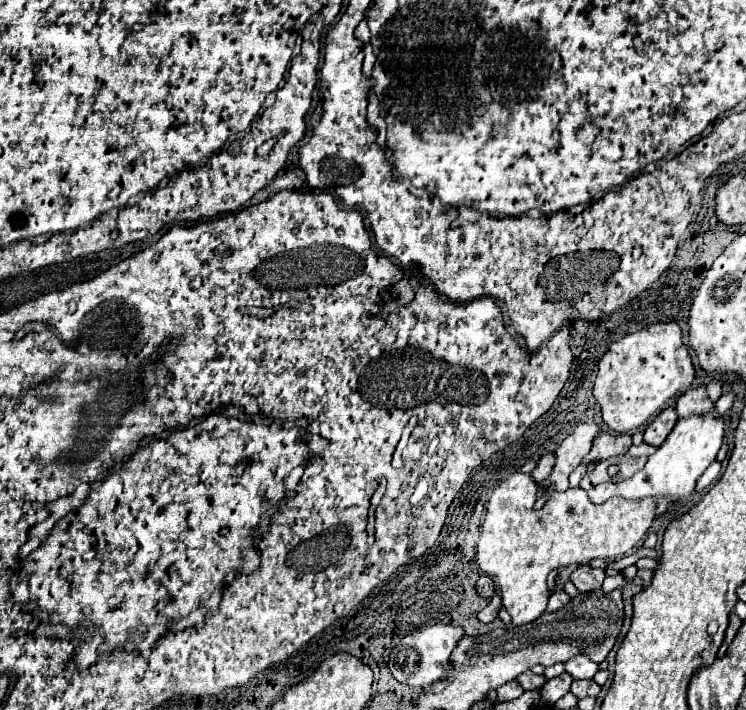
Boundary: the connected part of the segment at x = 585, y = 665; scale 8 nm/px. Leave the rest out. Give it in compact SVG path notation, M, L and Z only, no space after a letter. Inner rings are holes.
M577 655L573 659L569 659L565 663L565 671L573 677L573 679L593 679L593 675L599 671L597 663L593 663L589 657L585 655Z

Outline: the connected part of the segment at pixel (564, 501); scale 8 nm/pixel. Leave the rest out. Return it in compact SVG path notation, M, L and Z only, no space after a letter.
M513 473L505 481L499 483L499 487L493 491L489 503L485 521L481 525L481 539L477 543L477 563L483 573L487 573L499 587L503 597L503 607L513 619L513 625L525 625L535 621L547 607L549 589L547 589L547 575L551 571L557 571L567 565L581 565L589 563L593 559L607 559L613 561L625 553L631 553L647 535L647 529L651 527L655 519L657 505L647 499L645 503L633 503L625 499L609 499L607 503L595 505L589 501L587 493L581 487L569 487L567 491L559 493L553 489L553 485L547 487L547 503L543 509L535 511L539 485L529 473Z

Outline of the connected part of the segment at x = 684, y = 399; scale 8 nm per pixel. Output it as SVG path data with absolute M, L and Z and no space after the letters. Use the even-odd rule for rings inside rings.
M697 387L697 389L689 389L685 391L675 407L679 417L691 417L691 415L703 415L703 413L711 413L713 411L713 403L707 397L705 387Z

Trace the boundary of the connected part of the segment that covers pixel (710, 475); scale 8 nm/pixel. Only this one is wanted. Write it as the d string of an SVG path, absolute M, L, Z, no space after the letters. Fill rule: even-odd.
M719 461L711 463L709 469L707 469L707 473L703 473L703 477L697 481L697 491L701 491L701 489L709 487L711 483L715 483L717 477L719 477L719 471L721 471L721 463Z

